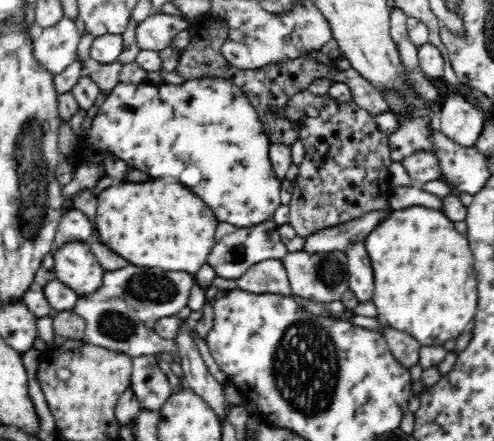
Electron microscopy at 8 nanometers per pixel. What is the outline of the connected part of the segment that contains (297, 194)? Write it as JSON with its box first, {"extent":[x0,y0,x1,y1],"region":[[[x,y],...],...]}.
{"extent":[286,89,392,238],"region":[[[306,89],[290,96],[290,100],[287,102],[286,119],[298,124],[299,146],[305,150],[304,160],[302,160],[302,164],[299,164],[299,173],[293,181],[295,189],[288,205],[290,209],[289,224],[294,227],[297,236],[306,238],[319,232],[323,228],[330,228],[332,226],[348,223],[350,220],[360,219],[367,213],[373,212],[373,210],[384,210],[384,213],[388,213],[389,210],[391,210],[389,193],[392,184],[390,181],[390,174],[388,173],[388,167],[392,164],[391,148],[389,145],[388,134],[379,130],[375,123],[374,115],[367,110],[360,108],[353,100],[342,103],[334,100],[329,93],[326,93],[325,95],[314,95]]]}

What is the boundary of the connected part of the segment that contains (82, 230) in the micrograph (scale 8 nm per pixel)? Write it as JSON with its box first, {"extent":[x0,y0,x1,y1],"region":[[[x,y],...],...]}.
{"extent":[53,208,93,250],"region":[[[70,208],[60,220],[53,247],[58,250],[60,246],[68,242],[88,242],[92,236],[93,229],[90,219],[84,213],[80,213],[80,210]]]}

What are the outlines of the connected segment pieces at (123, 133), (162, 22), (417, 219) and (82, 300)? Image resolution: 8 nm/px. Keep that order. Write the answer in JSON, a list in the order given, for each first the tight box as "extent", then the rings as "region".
[{"extent":[79,77,281,228],"region":[[[204,77],[199,79],[185,80],[179,85],[171,84],[159,84],[155,85],[147,80],[138,82],[138,84],[124,84],[118,82],[113,88],[111,93],[106,96],[104,103],[98,108],[98,111],[93,118],[91,129],[86,135],[86,152],[80,153],[79,163],[102,163],[103,158],[114,156],[118,157],[128,165],[128,168],[136,170],[142,170],[154,178],[164,178],[164,176],[172,176],[172,178],[178,178],[184,186],[192,188],[192,192],[196,192],[216,214],[216,219],[219,222],[226,222],[232,224],[238,228],[254,227],[262,222],[267,222],[273,219],[276,209],[281,206],[281,180],[276,177],[274,169],[272,169],[272,163],[270,163],[270,157],[268,157],[268,148],[271,145],[264,127],[262,127],[262,121],[260,116],[256,114],[256,109],[252,106],[252,103],[248,101],[248,97],[244,94],[244,91],[240,87],[232,84],[226,79],[220,77]]]},{"extent":[135,13,189,51],"region":[[[153,13],[137,24],[135,37],[141,50],[160,51],[170,46],[172,38],[189,28],[189,20],[165,13]]]},{"extent":[365,206,478,346],"region":[[[424,206],[393,209],[365,242],[374,274],[372,300],[381,323],[408,333],[421,346],[442,346],[472,327],[478,302],[473,253],[446,214]]]},{"extent":[73,265,195,358],"region":[[[129,265],[106,271],[102,286],[92,294],[79,297],[73,308],[85,320],[84,341],[132,358],[158,356],[159,353],[173,356],[179,352],[175,342],[162,339],[154,330],[154,325],[161,318],[178,314],[188,306],[195,283],[195,276],[188,272],[162,268]]]}]

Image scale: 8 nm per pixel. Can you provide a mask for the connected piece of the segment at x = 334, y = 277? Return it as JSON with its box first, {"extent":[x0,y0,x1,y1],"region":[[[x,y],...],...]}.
{"extent":[281,250,349,304],"region":[[[302,250],[288,252],[281,260],[286,268],[292,292],[296,296],[328,304],[340,300],[342,294],[349,290],[348,258],[342,252],[308,254]]]}

